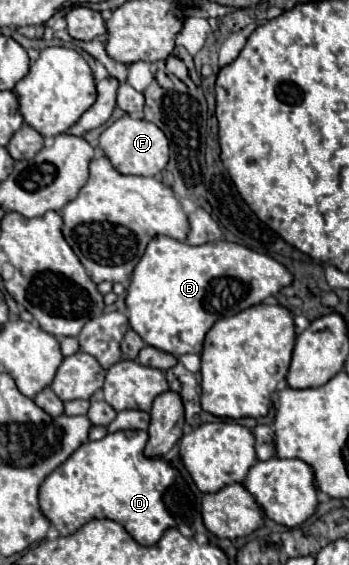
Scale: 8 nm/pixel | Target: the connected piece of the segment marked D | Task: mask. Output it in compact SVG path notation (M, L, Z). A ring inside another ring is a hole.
M115 431L99 441L85 441L61 467L57 467L39 489L39 503L45 517L61 535L71 535L91 519L113 519L121 523L139 545L155 545L169 527L193 523L201 515L203 493L161 457L145 457L147 431Z

